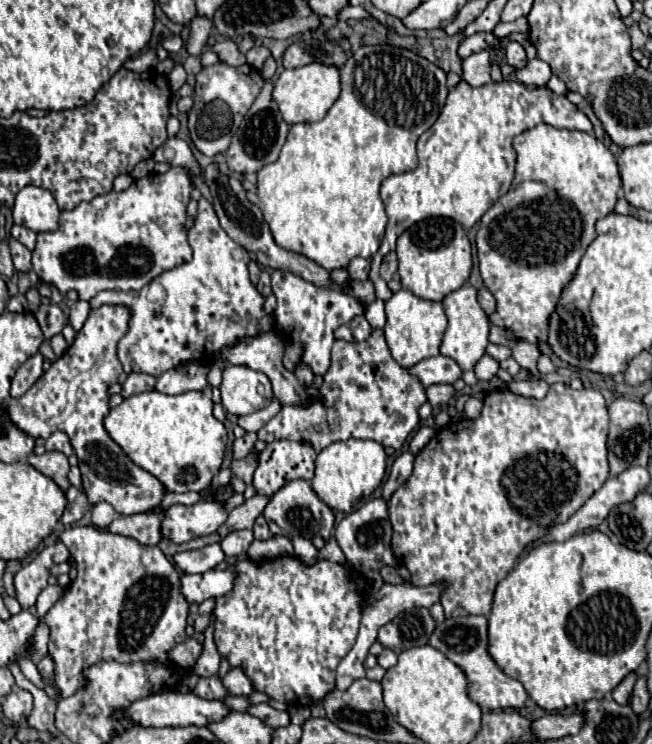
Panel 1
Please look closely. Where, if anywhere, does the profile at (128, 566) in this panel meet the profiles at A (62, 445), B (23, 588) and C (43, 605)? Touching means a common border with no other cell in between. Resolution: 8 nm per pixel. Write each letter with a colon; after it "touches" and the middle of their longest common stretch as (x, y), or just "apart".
A: apart
B: touches (65, 546)
C: touches (53, 604)

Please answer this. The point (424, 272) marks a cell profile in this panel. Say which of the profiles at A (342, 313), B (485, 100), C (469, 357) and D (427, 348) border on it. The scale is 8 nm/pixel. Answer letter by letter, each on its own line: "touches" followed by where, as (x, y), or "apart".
A: apart
B: touches (424, 220)
C: touches (453, 290)
D: touches (420, 296)

